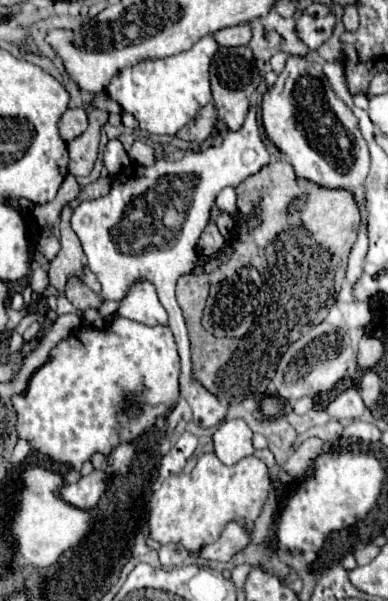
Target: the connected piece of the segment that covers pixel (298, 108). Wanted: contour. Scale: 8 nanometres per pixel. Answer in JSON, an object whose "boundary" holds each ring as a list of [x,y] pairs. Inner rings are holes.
{"boundary":[[[290,56],[286,60],[286,66],[284,66],[282,74],[278,76],[276,84],[272,88],[268,88],[268,92],[262,100],[262,122],[264,122],[266,134],[280,148],[282,156],[288,158],[288,162],[294,166],[298,176],[308,178],[326,188],[348,188],[354,192],[356,200],[362,202],[364,178],[366,178],[368,166],[370,166],[366,142],[356,128],[356,118],[346,108],[346,104],[342,100],[338,100],[332,86],[328,84],[324,72],[316,70],[314,64],[308,62],[304,56]]]}

